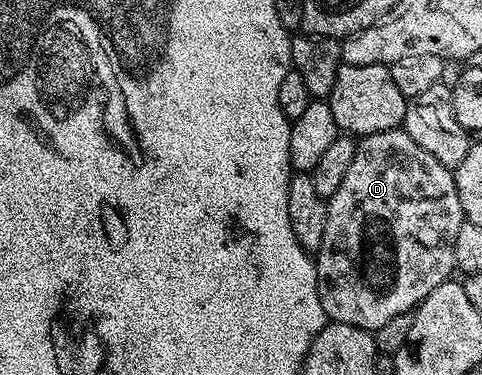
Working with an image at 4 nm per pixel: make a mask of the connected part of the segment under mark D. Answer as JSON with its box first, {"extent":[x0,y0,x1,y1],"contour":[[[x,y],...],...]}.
{"extent":[315,129,466,333],"contour":[[[404,129],[364,136],[357,144],[357,152],[343,177],[343,185],[339,185],[339,189],[335,189],[335,193],[327,201],[327,206],[329,208],[327,229],[323,229],[323,241],[320,249],[315,252],[315,262],[317,264],[319,301],[323,301],[325,314],[332,322],[355,325],[364,331],[376,333],[380,327],[387,325],[387,321],[391,321],[391,317],[399,317],[403,313],[416,309],[438,285],[446,282],[452,276],[449,274],[454,274],[455,237],[459,233],[462,223],[466,222],[463,205],[459,201],[456,174],[439,161],[435,161],[435,157],[431,157],[431,153],[427,153],[427,149],[423,149],[423,145],[415,145],[415,141],[411,141],[411,137]]]}

